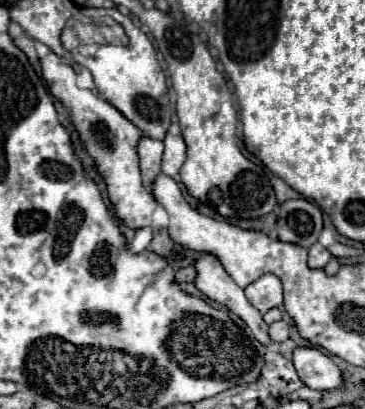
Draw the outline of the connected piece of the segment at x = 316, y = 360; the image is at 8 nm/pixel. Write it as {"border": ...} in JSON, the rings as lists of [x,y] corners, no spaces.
{"border":[[[311,346],[297,348],[293,354],[293,364],[305,386],[313,390],[325,392],[325,390],[339,390],[345,386],[345,380],[337,364],[317,348]]]}

